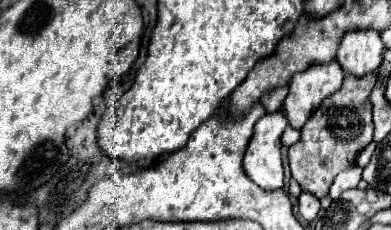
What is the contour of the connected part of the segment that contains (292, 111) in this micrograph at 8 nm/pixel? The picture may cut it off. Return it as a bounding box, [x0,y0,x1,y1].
[283,60,343,128]

